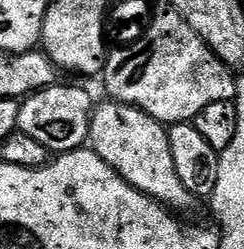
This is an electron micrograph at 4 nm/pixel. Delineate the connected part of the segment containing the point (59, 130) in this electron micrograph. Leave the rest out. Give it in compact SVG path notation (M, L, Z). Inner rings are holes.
M56 83L50 85L47 89L31 94L22 102L18 132L24 133L29 139L37 139L37 143L41 143L41 147L45 147L52 155L71 153L75 149L84 148L88 144L91 136L92 112L91 97L81 86Z

